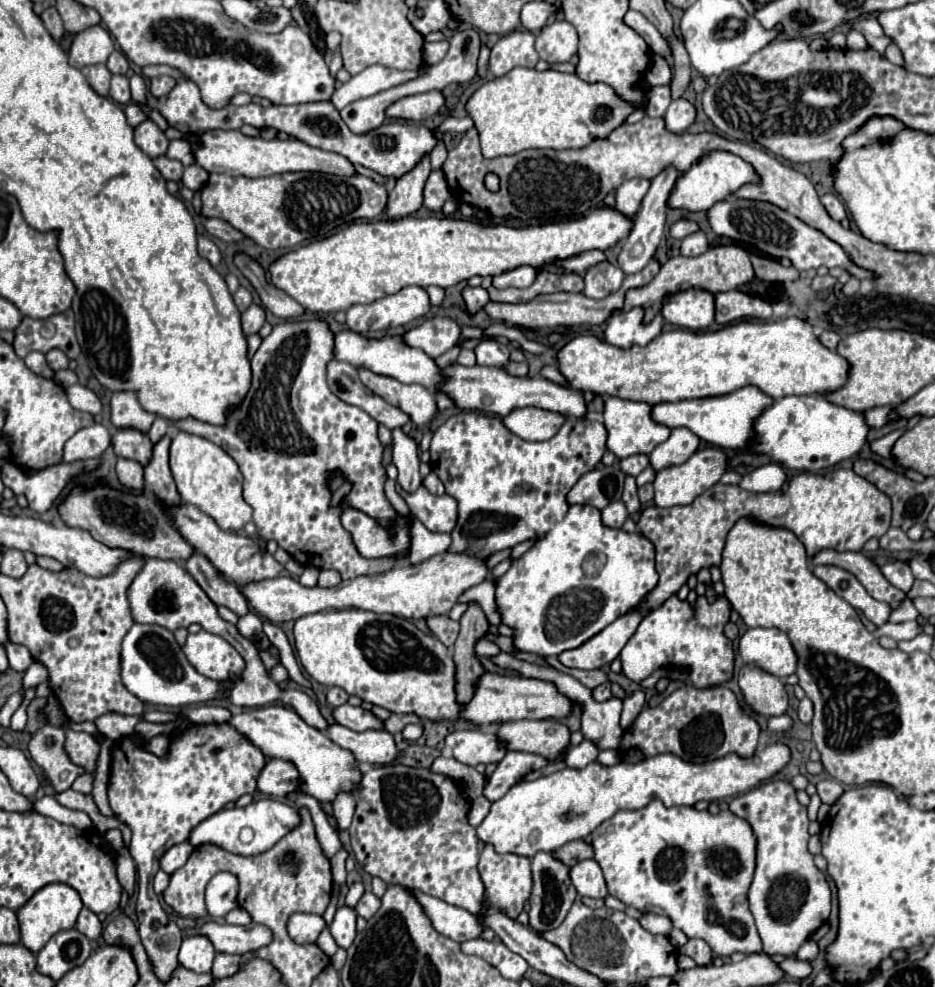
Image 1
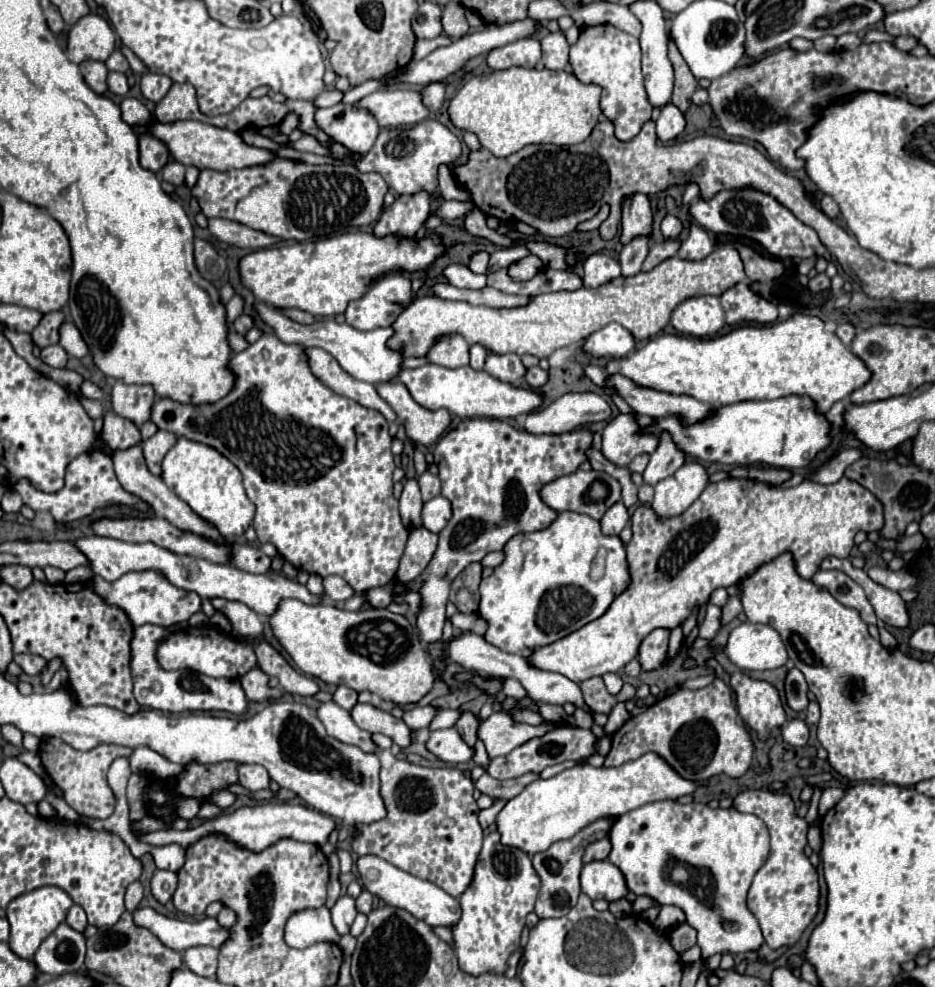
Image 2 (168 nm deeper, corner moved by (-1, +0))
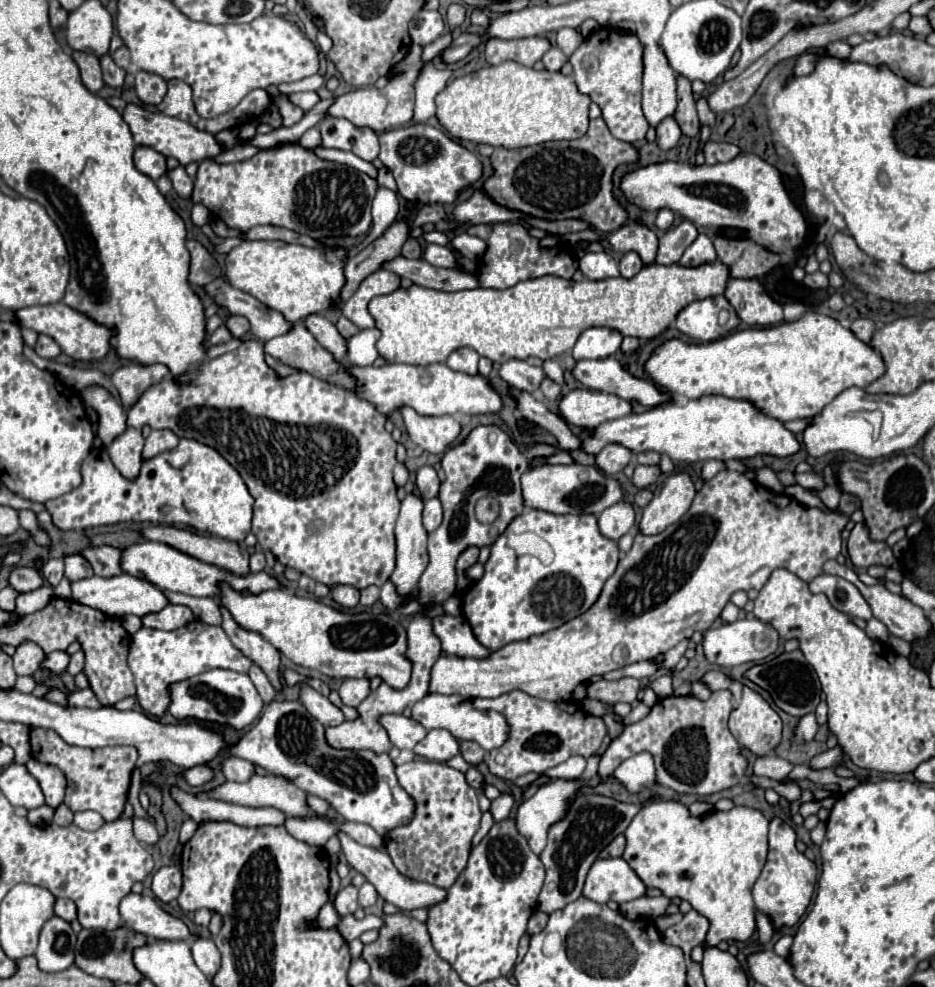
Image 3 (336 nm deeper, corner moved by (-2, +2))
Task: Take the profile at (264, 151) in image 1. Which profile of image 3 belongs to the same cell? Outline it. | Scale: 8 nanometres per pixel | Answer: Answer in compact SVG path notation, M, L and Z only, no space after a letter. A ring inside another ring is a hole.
M127 105L123 111L123 119L131 127L131 133L133 133L133 139L137 145L151 147L151 149L163 153L165 157L175 157L183 167L189 163L201 163L205 159L213 159L225 151L225 147L217 141L217 137L213 133L205 133L187 121L181 121L177 117L169 117L163 113L153 113L139 105Z

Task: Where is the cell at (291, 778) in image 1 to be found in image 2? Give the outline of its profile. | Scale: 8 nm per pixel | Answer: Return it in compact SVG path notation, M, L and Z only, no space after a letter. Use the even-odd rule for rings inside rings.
M238 765L238 783L250 791L260 791L268 787L268 771L260 765Z

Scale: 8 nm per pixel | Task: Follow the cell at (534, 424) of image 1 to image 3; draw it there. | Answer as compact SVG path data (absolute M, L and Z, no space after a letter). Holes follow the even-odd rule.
M573 389L559 401L559 415L571 423L581 427L597 427L601 421L619 419L631 413L631 403L603 391L591 389Z

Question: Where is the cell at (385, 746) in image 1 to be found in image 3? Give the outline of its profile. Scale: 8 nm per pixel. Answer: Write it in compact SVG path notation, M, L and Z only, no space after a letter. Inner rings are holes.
M303 685L301 687L301 701L307 707L307 711L321 721L321 725L325 727L333 727L333 725L341 725L345 721L345 715L339 707L335 707L327 697L323 697L321 693L317 693L315 689Z

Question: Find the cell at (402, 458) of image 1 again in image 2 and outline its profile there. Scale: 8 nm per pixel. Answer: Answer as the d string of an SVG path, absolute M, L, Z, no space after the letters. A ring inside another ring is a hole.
M414 479L406 481L402 497L400 497L400 517L402 517L402 523L408 531L418 529L422 525L422 519L420 519L422 505L424 503L422 503L422 497L420 497L418 483Z

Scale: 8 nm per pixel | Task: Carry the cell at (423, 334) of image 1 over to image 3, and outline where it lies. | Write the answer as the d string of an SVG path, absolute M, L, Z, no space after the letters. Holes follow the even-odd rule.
M461 347L461 349L455 349L447 357L447 367L451 367L453 371L463 371L463 373L475 375L477 373L477 361L479 361L479 353L475 349Z

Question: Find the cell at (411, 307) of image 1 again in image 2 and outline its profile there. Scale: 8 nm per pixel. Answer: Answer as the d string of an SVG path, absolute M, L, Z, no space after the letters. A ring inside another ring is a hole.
M400 273L386 275L368 287L360 299L348 303L348 309L344 313L346 323L360 331L390 327L396 315L410 303L410 299L410 279Z

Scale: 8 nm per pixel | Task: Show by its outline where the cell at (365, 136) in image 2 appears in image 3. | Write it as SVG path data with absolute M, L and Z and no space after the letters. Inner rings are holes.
M323 117L319 121L319 131L325 147L351 151L365 161L373 161L379 153L377 133L369 127L357 127L341 117Z

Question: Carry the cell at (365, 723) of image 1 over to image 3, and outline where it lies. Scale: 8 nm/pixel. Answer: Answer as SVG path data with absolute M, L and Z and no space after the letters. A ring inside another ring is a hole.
M381 715L379 723L389 733L391 743L399 749L413 749L427 735L427 729L405 715Z

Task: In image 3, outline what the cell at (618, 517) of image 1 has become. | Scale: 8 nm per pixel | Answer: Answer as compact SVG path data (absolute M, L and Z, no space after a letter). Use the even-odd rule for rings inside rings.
M619 501L599 515L601 535L605 535L613 541L617 541L621 535L629 533L633 529L633 523L635 523L635 511L633 511L631 503L627 503L627 501Z

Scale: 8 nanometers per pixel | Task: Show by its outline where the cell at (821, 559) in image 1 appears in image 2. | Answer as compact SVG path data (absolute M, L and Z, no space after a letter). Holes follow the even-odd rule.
M826 557L820 567L822 569L838 569L838 571L844 571L848 577L852 577L866 591L876 617L882 619L886 625L900 627L900 629L906 629L910 625L908 609L906 609L906 603L902 601L902 597L896 591L880 587L878 583L872 583L872 579L868 579L862 569L852 567L852 563L848 559Z

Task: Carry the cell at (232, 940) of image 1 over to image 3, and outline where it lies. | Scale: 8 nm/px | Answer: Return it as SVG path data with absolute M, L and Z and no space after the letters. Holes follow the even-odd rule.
M129 893L121 905L121 919L127 927L131 927L137 933L147 935L149 939L159 941L193 941L197 935L193 935L187 925L163 911L153 897L147 895L135 895Z

